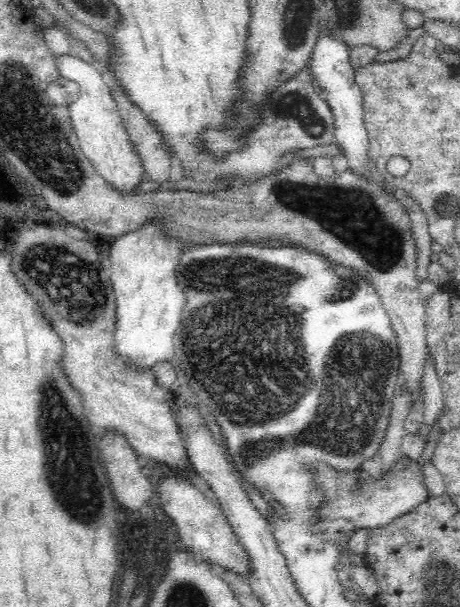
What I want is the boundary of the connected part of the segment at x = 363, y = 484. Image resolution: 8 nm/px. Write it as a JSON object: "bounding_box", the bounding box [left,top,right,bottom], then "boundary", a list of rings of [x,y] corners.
{"bounding_box":[315,453,428,529],"boundary":[[[401,453],[397,456],[395,464],[387,472],[381,472],[381,478],[376,481],[371,479],[361,467],[351,471],[335,470],[324,462],[319,462],[315,466],[315,481],[317,481],[315,485],[321,487],[325,495],[321,500],[321,506],[317,508],[319,511],[317,517],[321,520],[322,518],[329,518],[329,520],[347,518],[349,525],[355,529],[385,526],[428,499],[422,468],[417,461],[403,459]]]}

